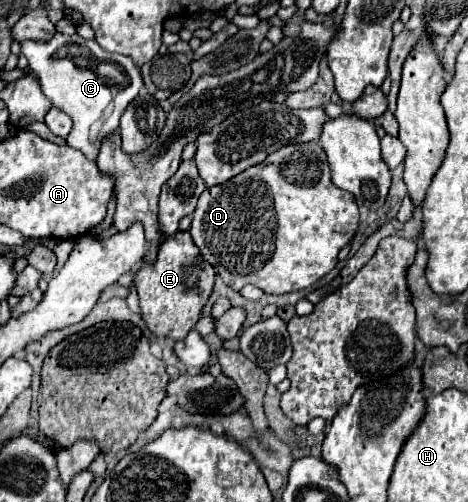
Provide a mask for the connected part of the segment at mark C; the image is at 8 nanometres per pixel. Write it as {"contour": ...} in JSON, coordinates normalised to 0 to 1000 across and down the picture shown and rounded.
{"contour":[[[120,64],[111,84],[47,84],[47,108],[60,116],[64,139],[81,155],[90,183],[111,203],[111,211],[120,211],[124,219],[132,219],[154,235],[154,259],[141,271],[141,287],[171,299],[188,319],[205,319],[218,279],[252,259],[252,239],[261,231],[261,219],[295,191],[299,175],[308,171],[299,135],[282,124],[282,116],[214,100],[205,80],[179,80],[167,68],[137,72]]]}

